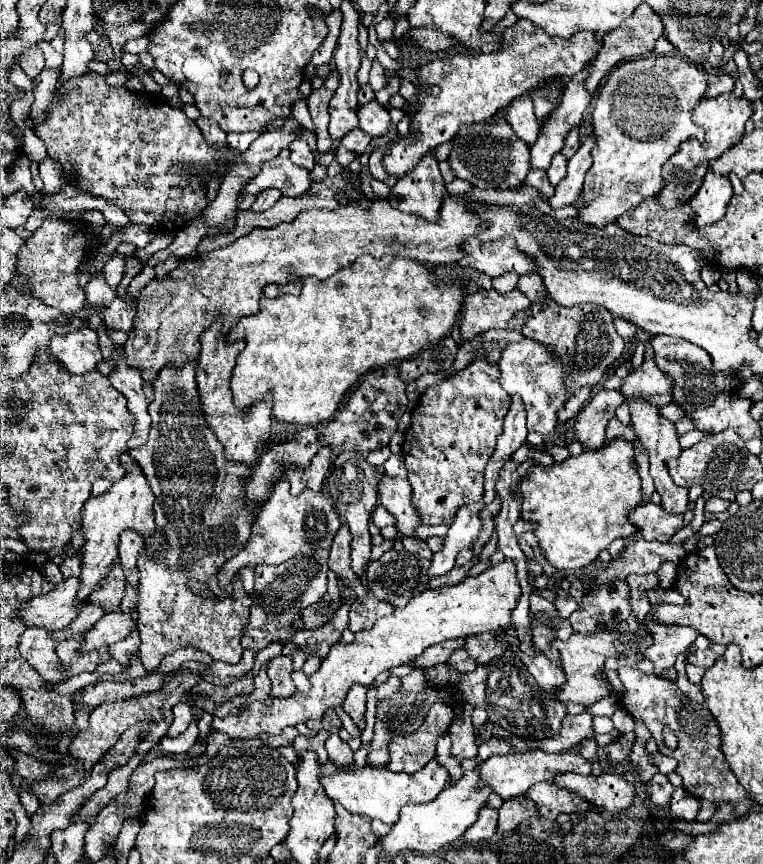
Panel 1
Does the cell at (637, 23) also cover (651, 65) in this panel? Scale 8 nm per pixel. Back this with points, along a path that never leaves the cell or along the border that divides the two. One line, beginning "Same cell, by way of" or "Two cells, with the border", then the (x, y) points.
Two cells, with the border (594, 98), (597, 96), (597, 92), (604, 78), (606, 78), (606, 76), (616, 66), (619, 66), (622, 62), (646, 56), (646, 54), (654, 52)

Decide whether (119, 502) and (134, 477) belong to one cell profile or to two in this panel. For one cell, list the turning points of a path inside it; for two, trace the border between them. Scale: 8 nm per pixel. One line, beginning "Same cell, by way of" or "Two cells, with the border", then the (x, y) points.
Same cell, by way of (120, 503)

